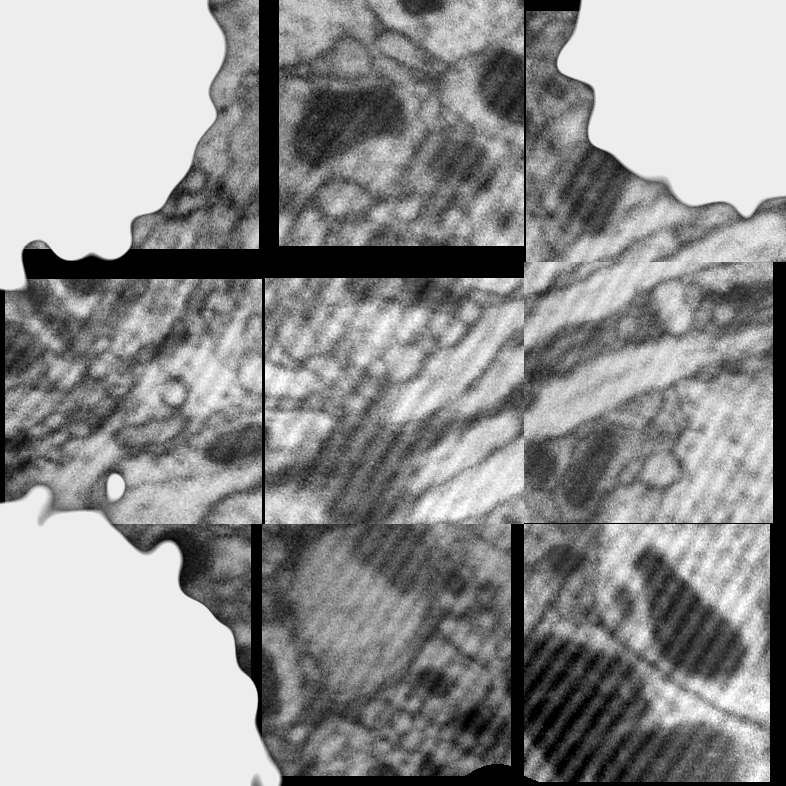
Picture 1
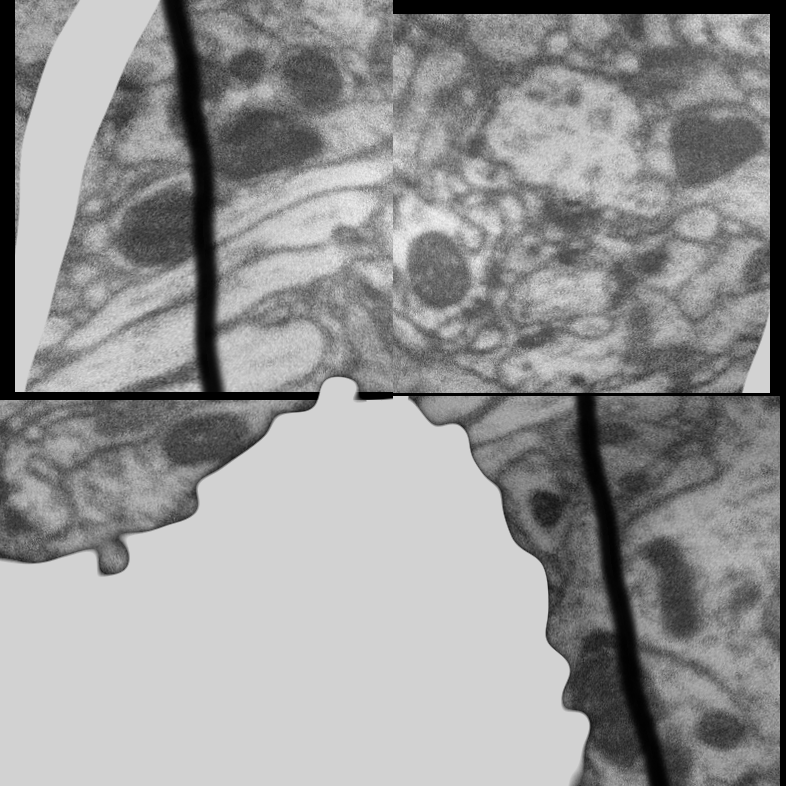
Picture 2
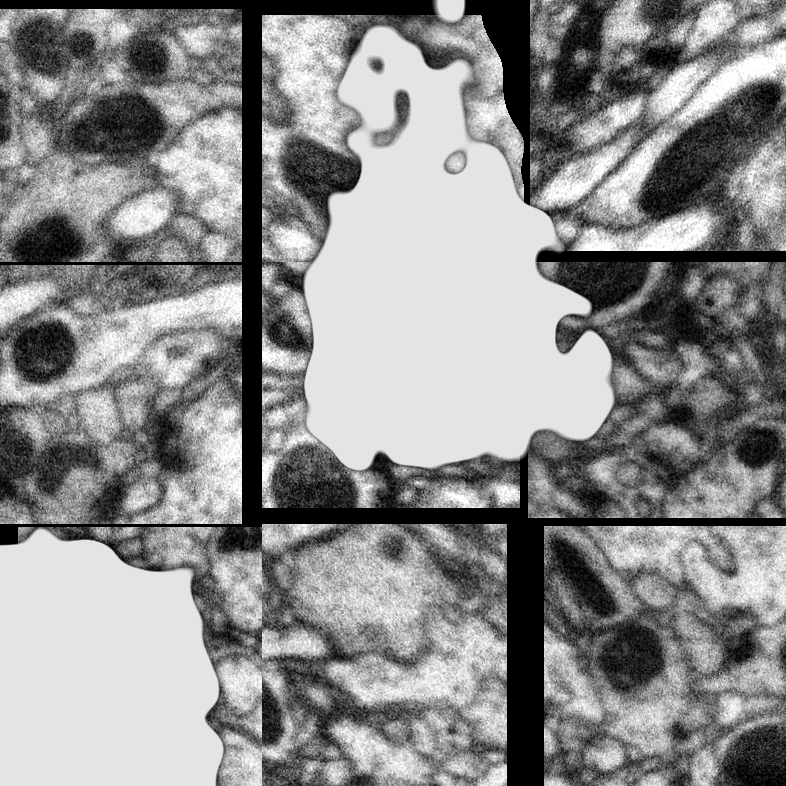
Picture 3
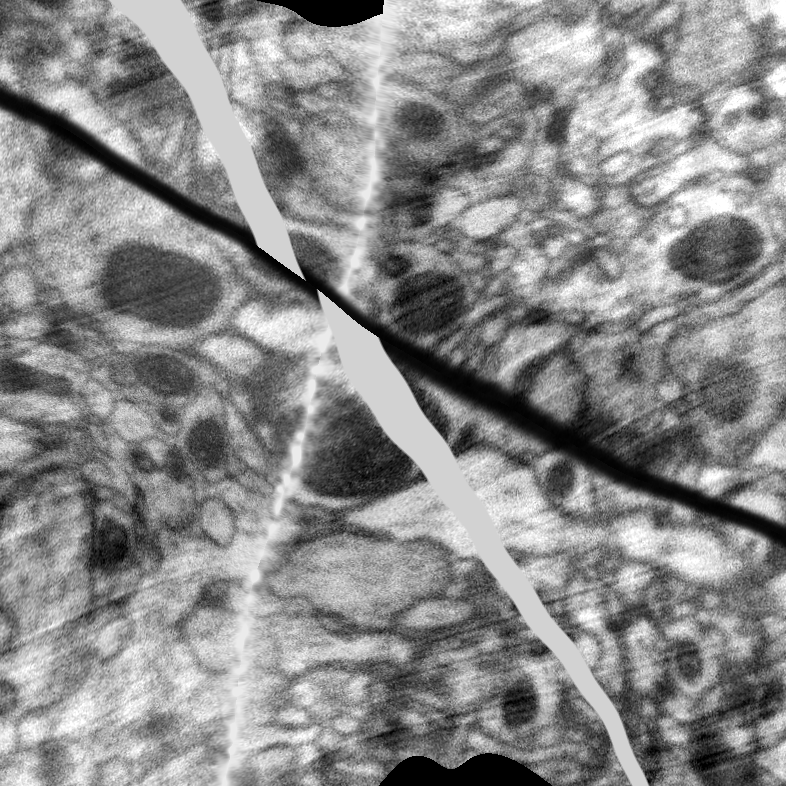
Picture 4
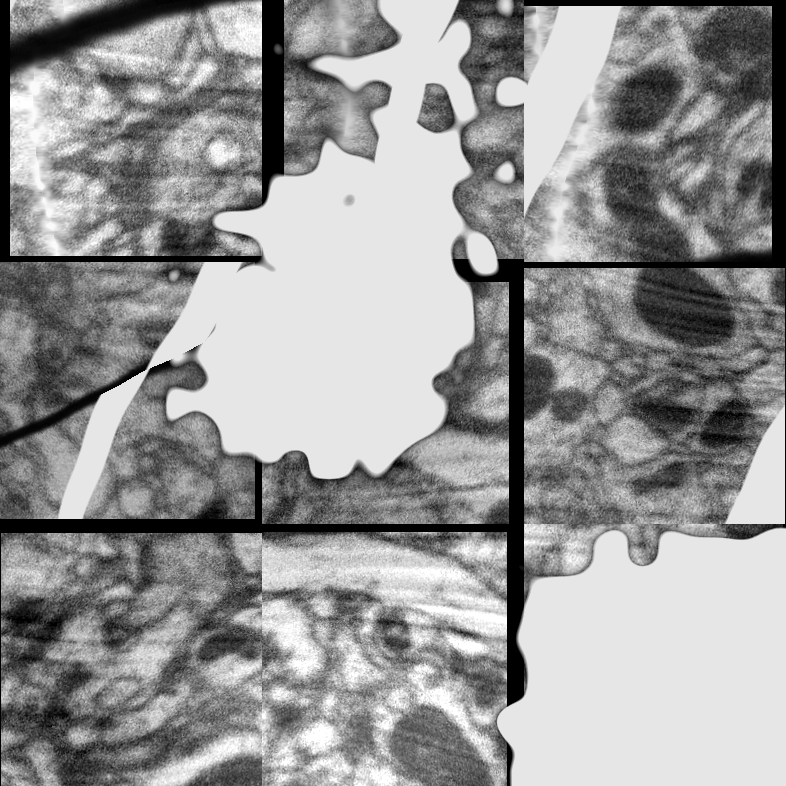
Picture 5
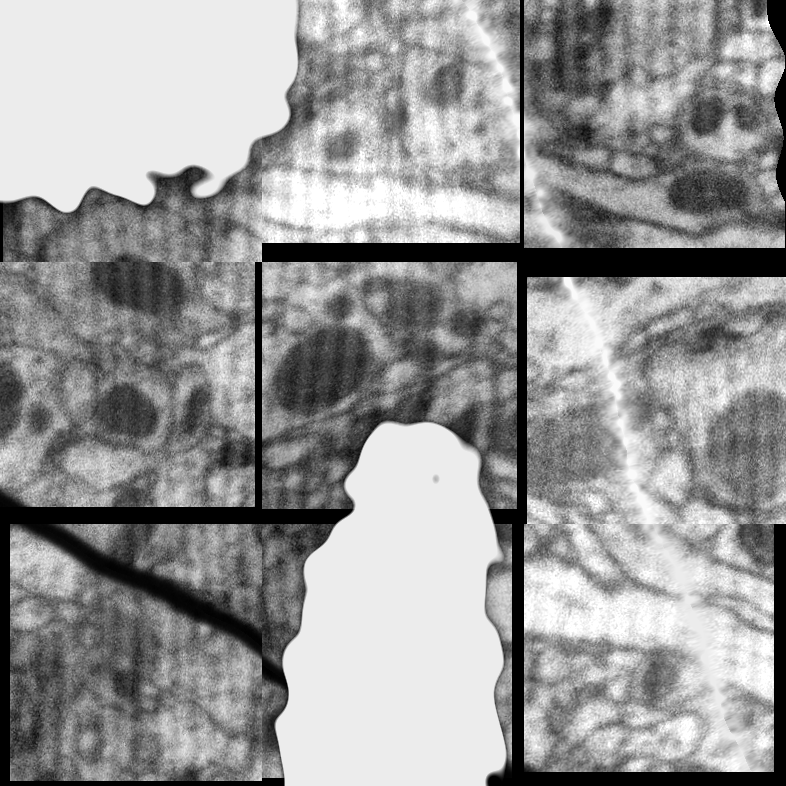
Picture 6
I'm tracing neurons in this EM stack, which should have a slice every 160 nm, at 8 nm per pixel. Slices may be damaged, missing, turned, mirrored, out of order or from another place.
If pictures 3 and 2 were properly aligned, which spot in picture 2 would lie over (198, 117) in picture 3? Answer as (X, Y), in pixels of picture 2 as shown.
(371, 137)

